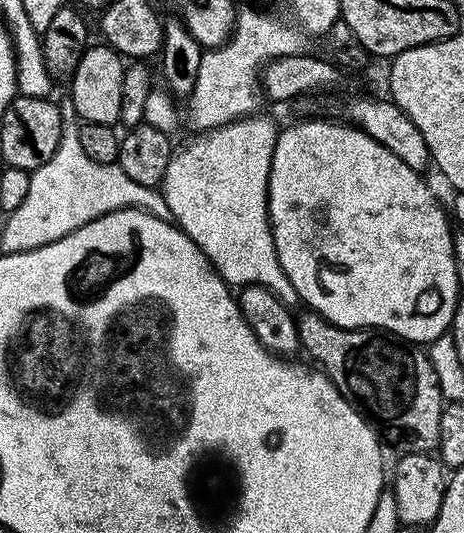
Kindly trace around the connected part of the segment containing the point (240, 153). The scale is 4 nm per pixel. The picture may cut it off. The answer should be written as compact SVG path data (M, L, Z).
M249 116L246 118L238 118L235 122L227 122L224 126L197 133L197 138L190 139L181 150L179 147L179 149L173 153L172 159L170 160L170 168L166 168L166 176L162 183L162 193L172 213L171 221L187 234L190 241L200 247L202 253L204 253L209 262L212 263L213 270L228 283L229 287L243 288L246 286L261 286L270 292L274 292L274 296L278 296L278 300L282 300L282 304L286 304L289 308L292 308L295 307L298 302L296 293L294 292L294 284L290 284L290 280L286 280L286 272L282 272L282 264L278 264L278 252L274 248L272 225L268 222L270 160L274 160L274 144L276 143L278 126L275 126L270 119L260 117L261 116Z

